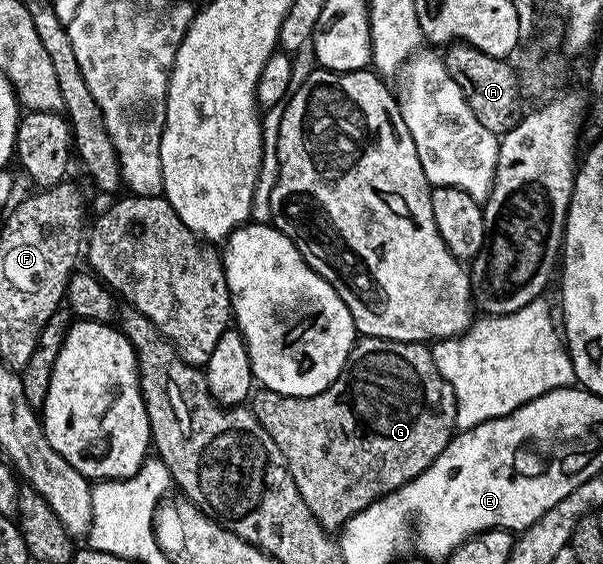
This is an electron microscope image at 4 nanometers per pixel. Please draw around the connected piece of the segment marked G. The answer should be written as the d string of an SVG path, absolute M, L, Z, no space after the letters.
M360 338L351 348L341 373L321 393L309 397L289 397L276 391L259 389L252 394L249 406L257 417L261 429L265 429L265 433L269 433L269 437L273 437L277 449L281 449L283 462L286 463L289 473L297 485L297 493L301 495L301 501L305 501L305 505L311 510L315 520L328 533L338 532L343 524L349 522L357 513L364 511L373 501L389 494L390 491L396 491L398 487L404 487L405 484L413 482L421 472L429 469L429 465L433 465L435 458L449 445L449 441L457 431L455 394L449 383L445 381L445 377L441 377L431 356L431 348L427 343L402 343L388 339Z

